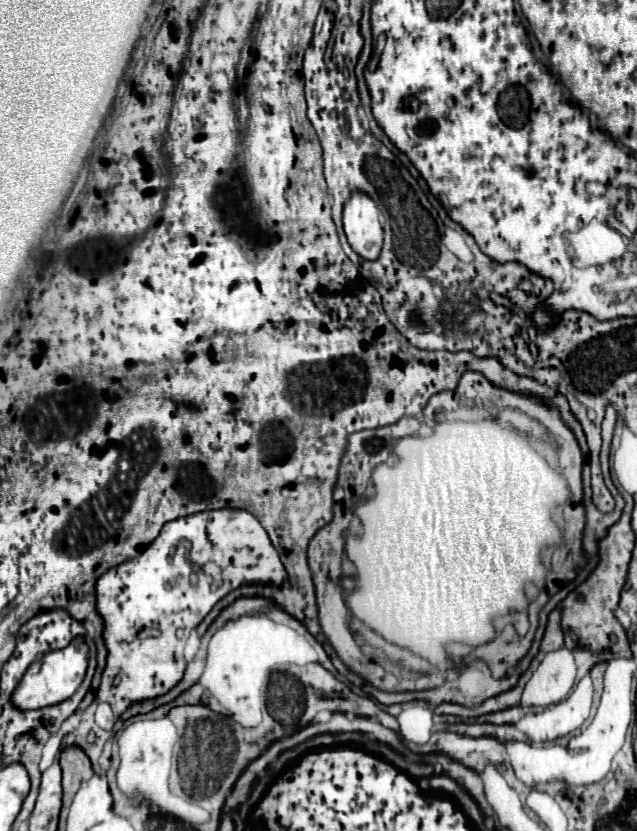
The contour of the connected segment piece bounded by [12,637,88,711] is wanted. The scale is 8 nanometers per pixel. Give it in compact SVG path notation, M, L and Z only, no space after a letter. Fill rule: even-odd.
M76 637L66 649L52 651L44 655L44 659L28 667L22 681L12 693L12 705L16 705L16 709L20 711L32 711L32 709L44 709L48 705L58 705L60 701L66 701L80 687L86 667L88 667L88 647L82 637Z

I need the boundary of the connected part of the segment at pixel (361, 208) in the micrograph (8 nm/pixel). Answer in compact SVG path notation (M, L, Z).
M354 191L344 203L344 231L352 249L364 259L376 259L382 249L380 211L368 193Z

